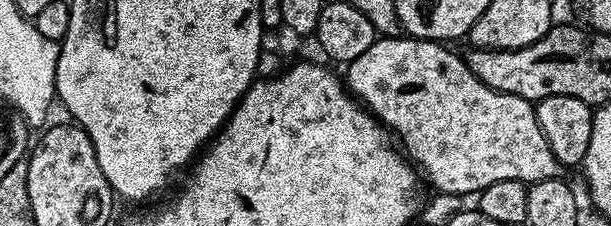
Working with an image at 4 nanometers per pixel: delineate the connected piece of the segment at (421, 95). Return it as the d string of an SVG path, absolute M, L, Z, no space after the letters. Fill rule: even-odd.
M407 34L380 36L370 50L358 54L358 58L346 65L346 87L398 138L399 147L437 193L449 192L468 198L471 192L479 194L486 186L494 186L494 182L520 180L529 185L539 180L557 179L562 165L554 158L546 134L542 134L538 126L533 101L486 86L470 71L467 59L448 48L451 47L447 43L417 40Z

